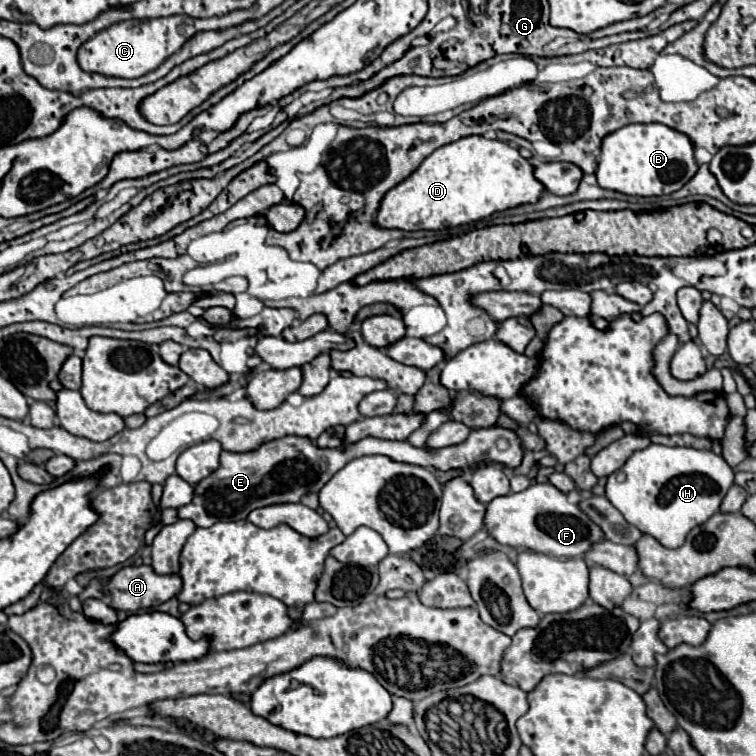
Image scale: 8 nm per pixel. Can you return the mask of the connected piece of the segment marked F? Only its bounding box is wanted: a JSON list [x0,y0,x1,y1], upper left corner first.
[485,483,603,557]

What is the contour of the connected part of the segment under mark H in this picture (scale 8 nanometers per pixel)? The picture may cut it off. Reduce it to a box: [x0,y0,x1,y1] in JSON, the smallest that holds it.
[605,445,733,547]

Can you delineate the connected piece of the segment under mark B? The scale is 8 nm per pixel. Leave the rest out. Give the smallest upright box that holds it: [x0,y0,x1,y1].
[597,123,697,195]

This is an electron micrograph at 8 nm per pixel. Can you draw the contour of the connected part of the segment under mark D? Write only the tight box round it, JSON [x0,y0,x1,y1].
[375,135,545,231]

